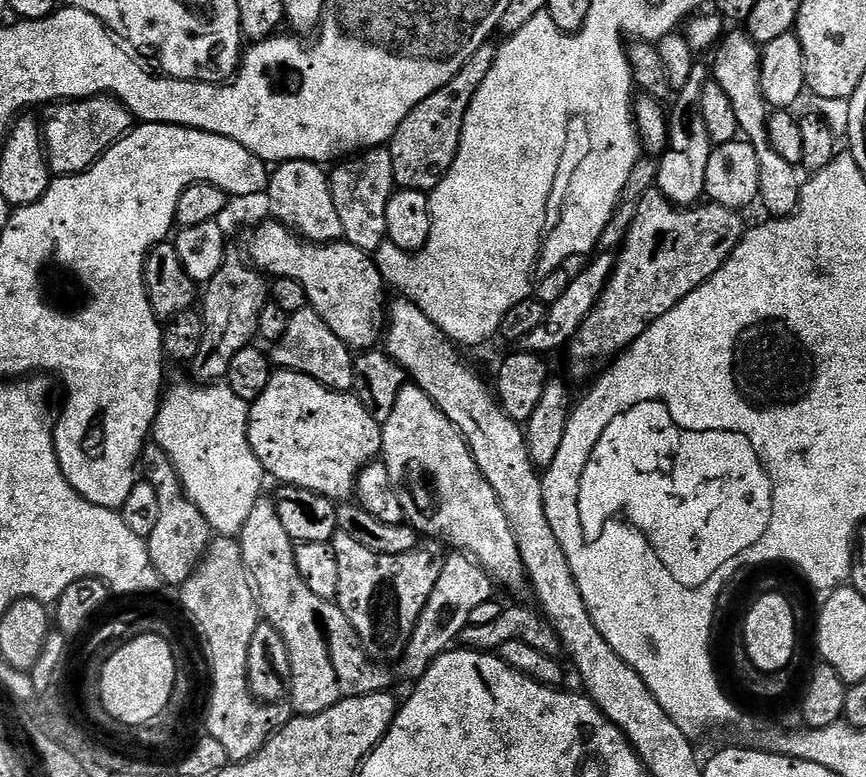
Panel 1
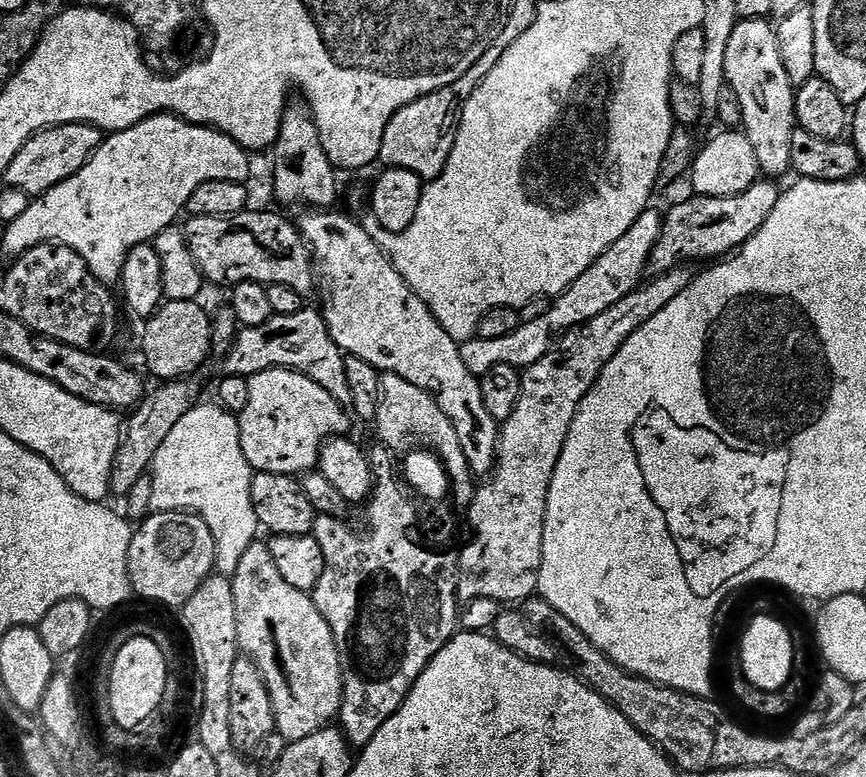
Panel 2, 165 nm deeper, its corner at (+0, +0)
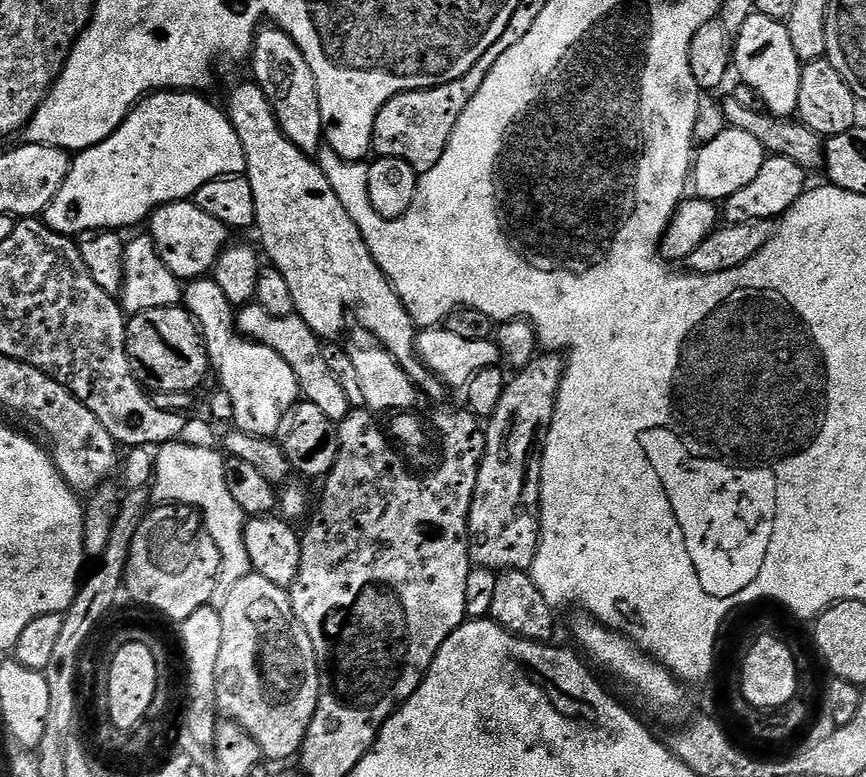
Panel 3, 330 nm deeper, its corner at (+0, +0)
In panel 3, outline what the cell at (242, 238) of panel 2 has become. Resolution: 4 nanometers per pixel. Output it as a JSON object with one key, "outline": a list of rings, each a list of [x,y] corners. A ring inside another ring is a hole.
{"outline":[[[191,199],[176,200],[173,204],[164,204],[150,217],[150,235],[162,262],[181,282],[191,282],[207,277],[215,269],[216,260],[225,248],[229,247],[230,229],[218,218],[206,214]]]}

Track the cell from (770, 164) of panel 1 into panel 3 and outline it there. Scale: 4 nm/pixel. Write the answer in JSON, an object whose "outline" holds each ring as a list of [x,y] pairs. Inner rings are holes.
{"outline":[[[753,14],[734,38],[734,72],[750,90],[756,92],[761,105],[773,116],[791,117],[798,106],[798,86],[802,61],[790,42],[787,23]]]}

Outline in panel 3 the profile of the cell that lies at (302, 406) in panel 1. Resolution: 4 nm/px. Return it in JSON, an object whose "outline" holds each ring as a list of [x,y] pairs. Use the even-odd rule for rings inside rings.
{"outline":[[[201,278],[191,281],[183,289],[182,304],[192,313],[192,319],[200,326],[200,331],[208,345],[208,363],[213,373],[220,372],[219,387],[230,394],[230,402],[234,402],[234,418],[231,423],[239,431],[250,434],[251,436],[275,437],[285,427],[290,413],[296,405],[301,403],[300,383],[286,366],[286,358],[282,358],[270,346],[255,344],[253,340],[247,340],[236,331],[236,321],[234,319],[234,305],[228,301],[226,294],[217,286],[215,279]]]}

